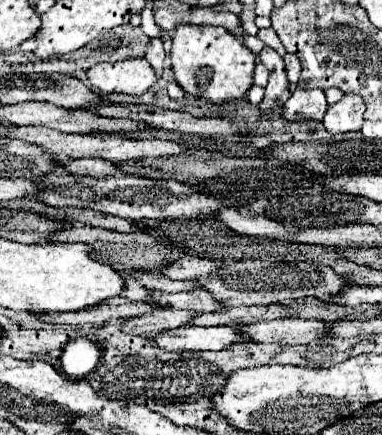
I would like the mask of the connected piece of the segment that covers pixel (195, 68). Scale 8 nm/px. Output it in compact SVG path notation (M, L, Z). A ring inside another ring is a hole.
M178 25L172 35L172 71L178 85L210 103L224 103L246 95L254 81L256 55L244 47L228 29L212 25Z

